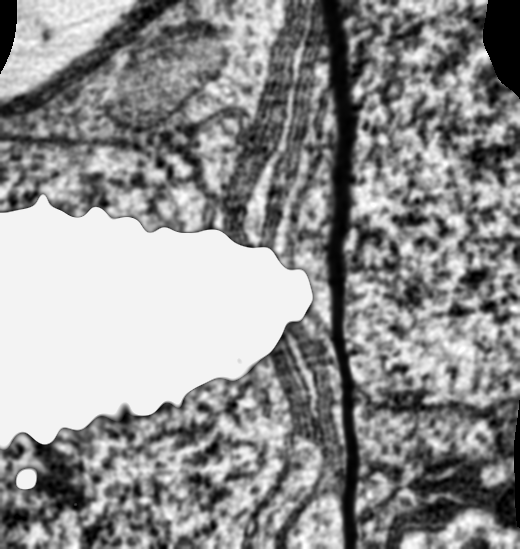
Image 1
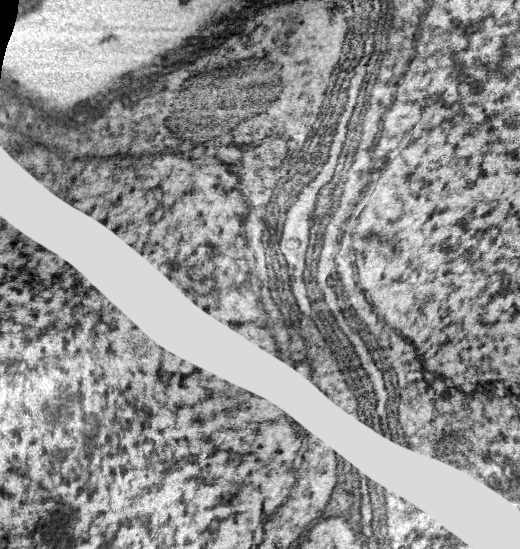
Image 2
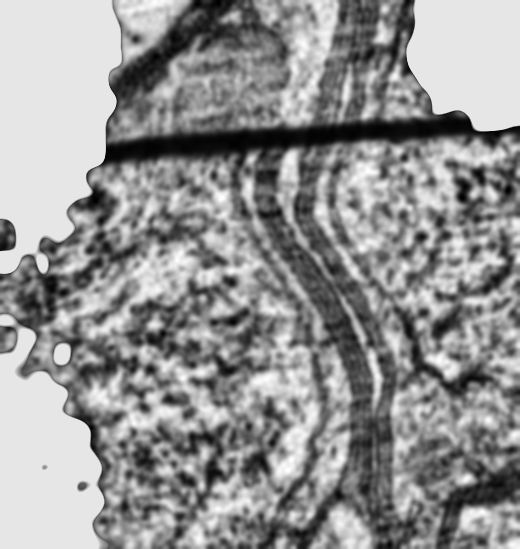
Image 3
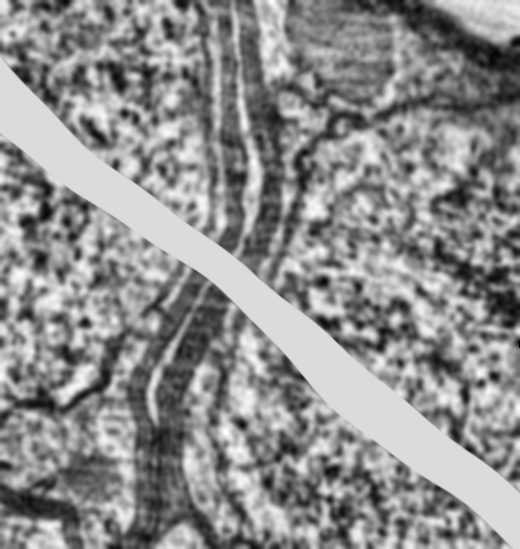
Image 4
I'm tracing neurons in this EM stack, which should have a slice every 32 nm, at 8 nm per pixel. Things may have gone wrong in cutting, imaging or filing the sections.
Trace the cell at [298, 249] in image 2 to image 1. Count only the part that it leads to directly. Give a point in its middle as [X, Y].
[257, 210]

